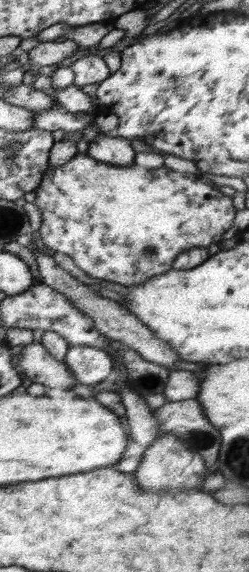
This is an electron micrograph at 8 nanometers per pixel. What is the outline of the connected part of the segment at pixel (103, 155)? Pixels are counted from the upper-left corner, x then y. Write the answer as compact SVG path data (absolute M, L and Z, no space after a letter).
M100 135L88 145L87 155L110 165L128 167L135 163L136 152L130 140L119 135Z

